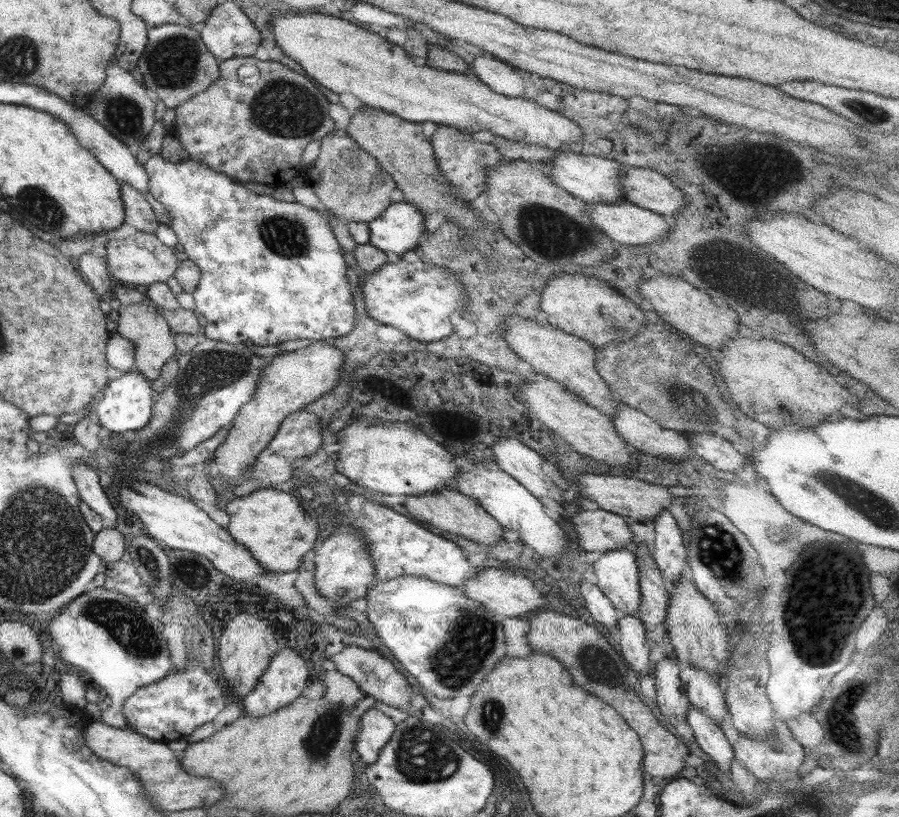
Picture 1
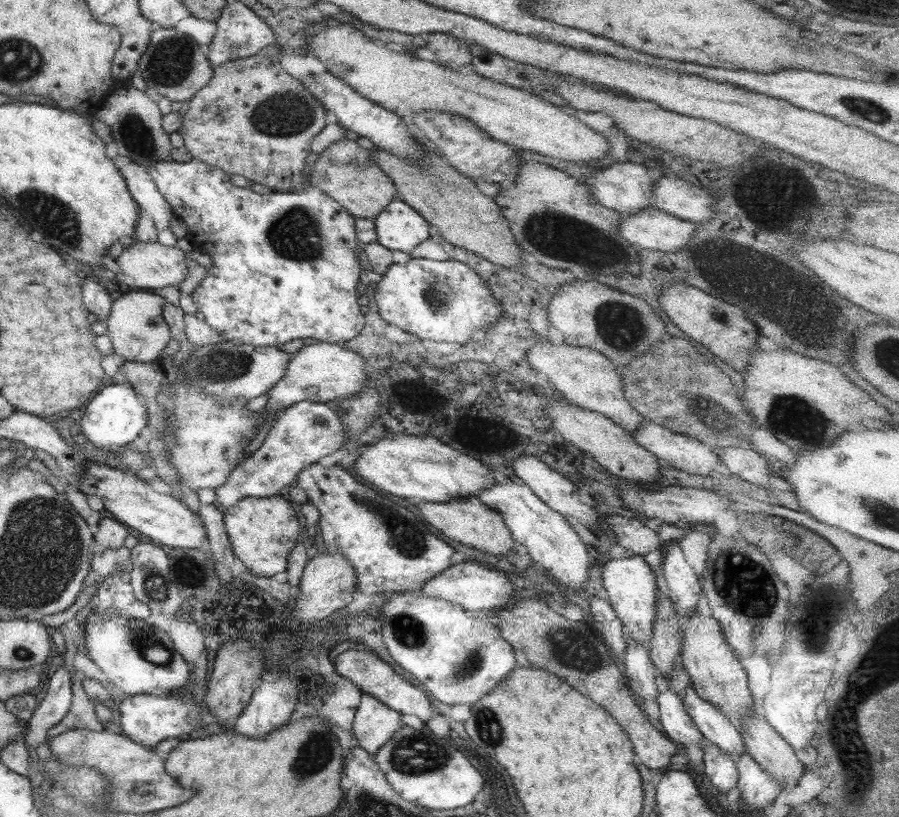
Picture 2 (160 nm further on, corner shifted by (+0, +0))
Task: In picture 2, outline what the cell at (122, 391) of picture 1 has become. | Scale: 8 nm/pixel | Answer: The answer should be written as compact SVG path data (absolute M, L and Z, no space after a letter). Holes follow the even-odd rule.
M106 382L100 386L93 398L89 400L80 418L79 426L81 434L87 438L93 446L101 450L119 451L137 438L141 428L146 426L145 408L135 396L134 390L127 384L112 384Z

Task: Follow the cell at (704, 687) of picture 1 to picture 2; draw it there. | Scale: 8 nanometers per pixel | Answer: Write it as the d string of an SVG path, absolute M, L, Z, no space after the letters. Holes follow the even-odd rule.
M691 687L685 689L685 695L681 700L685 712L705 741L709 741L719 751L733 759L746 752L742 736L729 720L719 713L718 708L701 700Z

